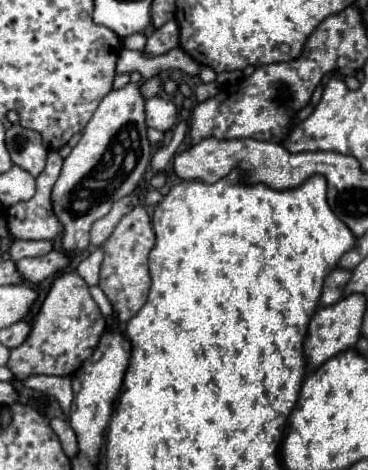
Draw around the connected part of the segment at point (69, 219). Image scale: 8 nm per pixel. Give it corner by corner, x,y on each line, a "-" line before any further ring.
129,83
123,89
111,91
97,107
97,111
93,113
91,121
85,125
83,129
83,137
81,141
73,147
73,151
65,157
63,161
63,169
59,179
53,185
53,193
51,193
51,203
53,203
53,215
57,217
57,221
63,227
63,237
61,237
61,245
65,253
81,253
89,247
89,231
91,225
105,217
111,211
111,205
115,201
119,201
125,195
131,195
139,181
143,179
143,173
149,165
151,159
151,145
147,139
147,125
145,125
145,99
139,93
141,83

